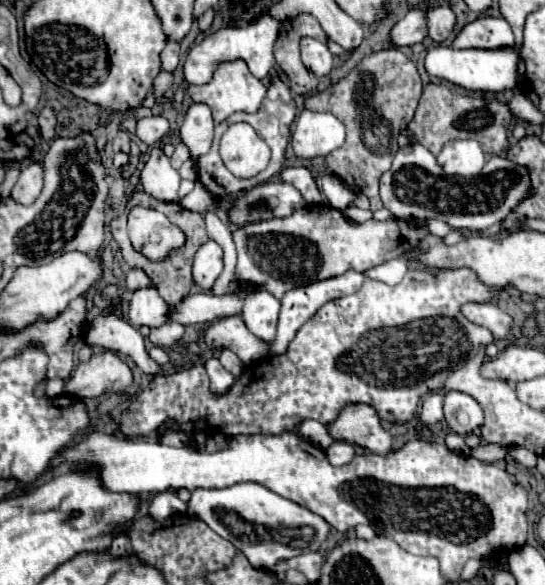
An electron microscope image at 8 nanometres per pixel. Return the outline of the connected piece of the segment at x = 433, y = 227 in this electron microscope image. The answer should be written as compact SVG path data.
M425 219L423 223L421 223L431 235L437 235L437 237L445 237L451 229L449 229L449 225L445 225L443 221L437 221L437 219Z

